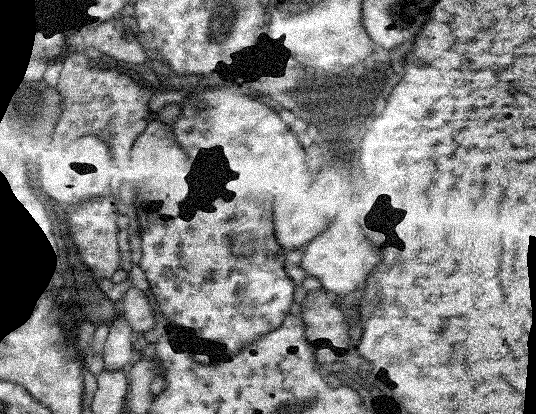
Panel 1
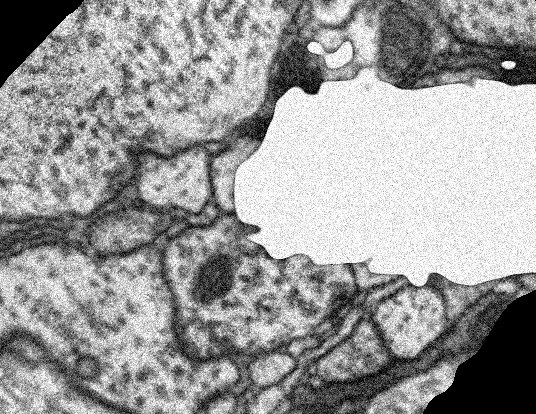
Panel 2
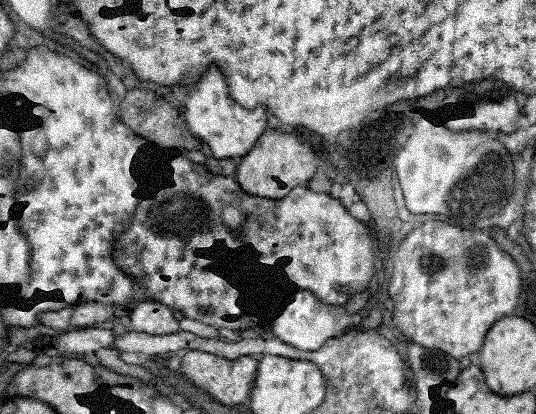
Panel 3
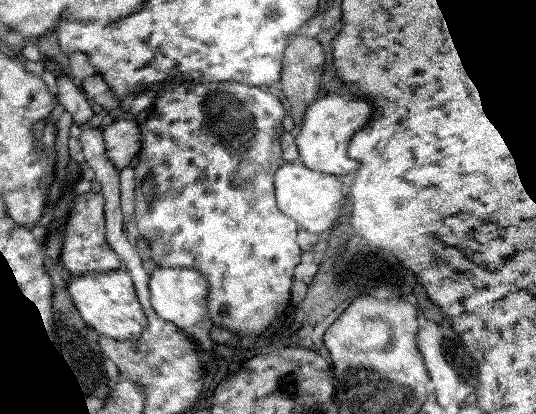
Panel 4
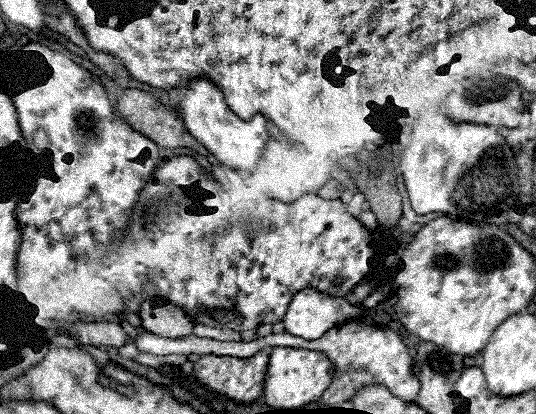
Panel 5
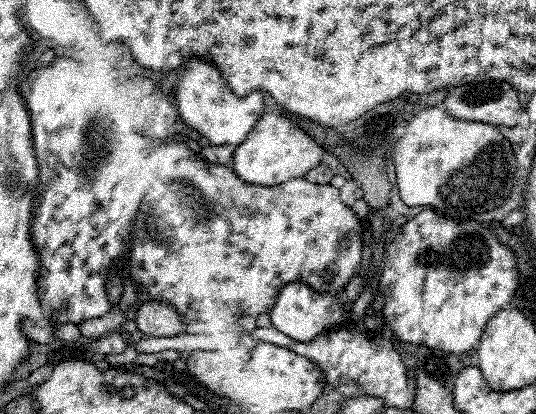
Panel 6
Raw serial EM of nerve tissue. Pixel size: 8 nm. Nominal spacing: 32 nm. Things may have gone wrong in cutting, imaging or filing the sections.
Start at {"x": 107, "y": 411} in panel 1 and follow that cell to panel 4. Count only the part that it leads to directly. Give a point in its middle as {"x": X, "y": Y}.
{"x": 71, "y": 98}

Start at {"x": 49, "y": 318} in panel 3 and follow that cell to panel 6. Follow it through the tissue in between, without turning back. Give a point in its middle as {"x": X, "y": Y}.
{"x": 70, "y": 332}

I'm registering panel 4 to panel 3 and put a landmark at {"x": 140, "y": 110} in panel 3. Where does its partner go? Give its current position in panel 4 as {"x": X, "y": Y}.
{"x": 303, "y": 56}

